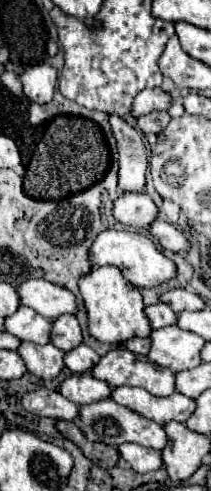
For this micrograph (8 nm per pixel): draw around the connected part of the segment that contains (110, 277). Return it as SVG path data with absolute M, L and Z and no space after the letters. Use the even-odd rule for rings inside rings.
M94 266L88 274L82 274L82 278L78 280L78 286L80 286L84 306L88 312L88 330L100 342L124 344L126 340L130 340L134 336L148 336L152 332L150 320L144 314L146 306L142 302L142 294L134 284L130 284L122 276L120 268Z

